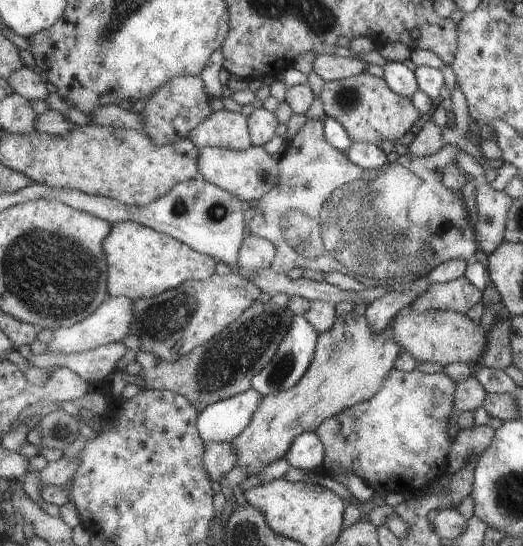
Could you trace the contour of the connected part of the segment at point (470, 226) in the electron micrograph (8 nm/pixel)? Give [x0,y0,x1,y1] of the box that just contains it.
[245,120,477,286]

